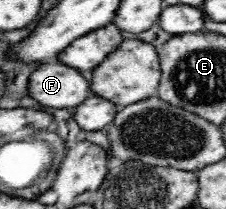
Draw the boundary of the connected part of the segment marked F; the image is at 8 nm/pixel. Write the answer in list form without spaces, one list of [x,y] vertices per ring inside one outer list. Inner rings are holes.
[[[55,60],[42,63],[28,78],[29,96],[40,109],[70,109],[89,98],[85,73]]]

